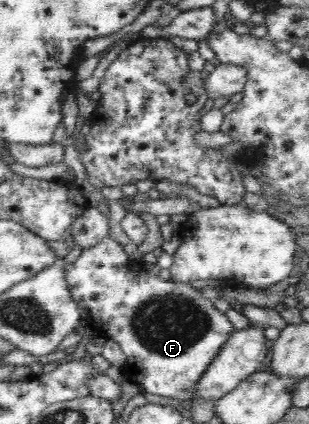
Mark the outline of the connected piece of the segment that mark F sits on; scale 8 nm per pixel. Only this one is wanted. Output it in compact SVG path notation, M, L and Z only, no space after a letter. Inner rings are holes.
M109 235L98 246L82 252L75 263L64 265L64 272L74 301L90 312L96 333L116 341L125 353L127 359L122 370L126 378L148 393L192 401L198 380L235 331L226 313L218 311L214 301L203 297L200 290L190 284L162 280L160 276L137 269L123 247Z

